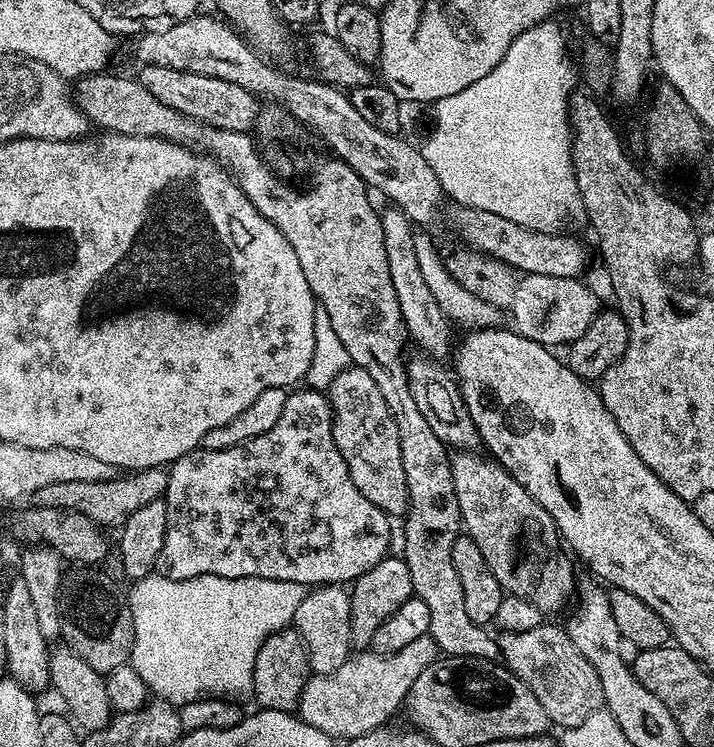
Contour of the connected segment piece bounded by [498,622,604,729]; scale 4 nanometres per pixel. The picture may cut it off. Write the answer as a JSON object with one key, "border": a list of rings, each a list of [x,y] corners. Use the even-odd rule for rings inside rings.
{"border":[[[541,622],[534,630],[500,632],[498,643],[500,660],[519,680],[526,682],[530,690],[534,690],[534,698],[542,702],[553,725],[560,724],[561,729],[573,728],[602,708],[604,695],[598,674],[592,663],[578,654],[578,646],[570,642],[563,627],[555,628],[548,622]]]}

